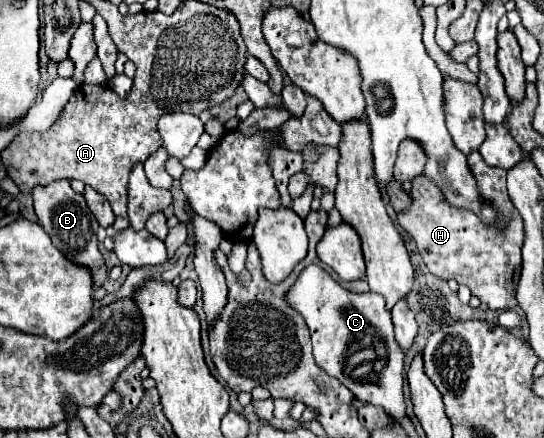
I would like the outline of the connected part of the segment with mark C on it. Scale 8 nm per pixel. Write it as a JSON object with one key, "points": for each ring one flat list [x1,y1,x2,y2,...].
{"points":[[308,266,288,292,288,304,304,316,312,336,314,360,322,370,338,378,356,400,382,406,394,418,408,416,402,400,404,354,396,346,390,312,380,294,354,294,342,288,324,268]]}

